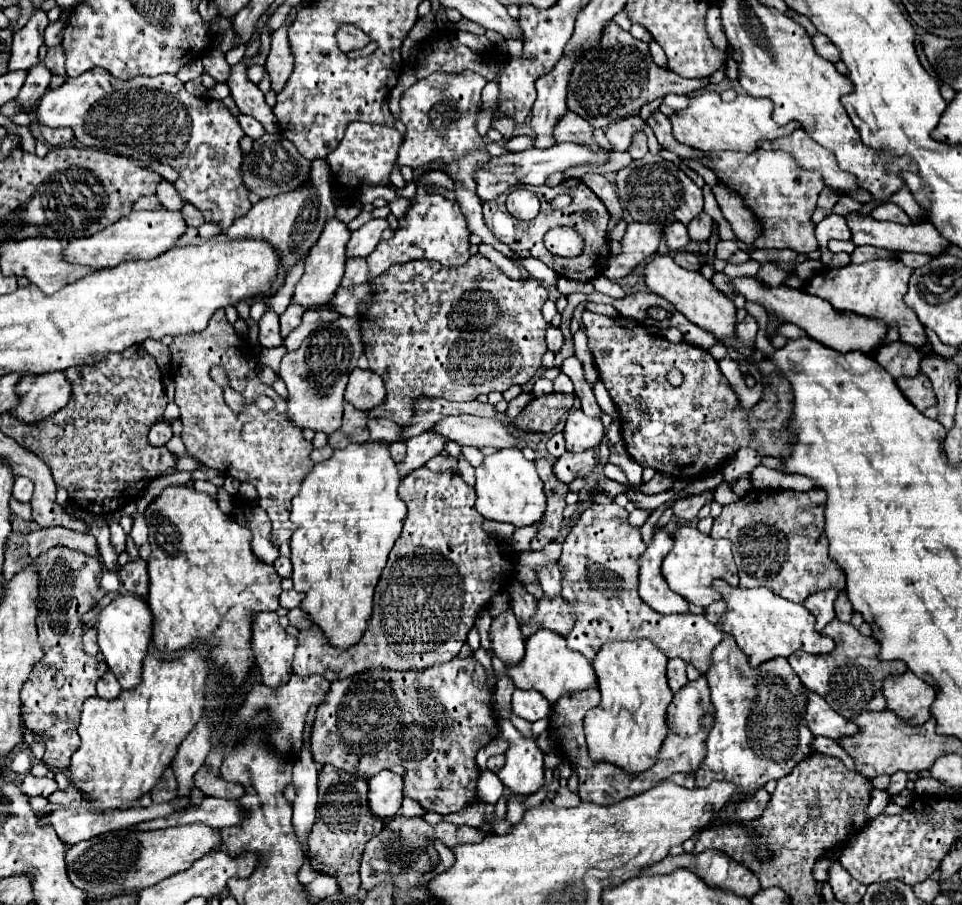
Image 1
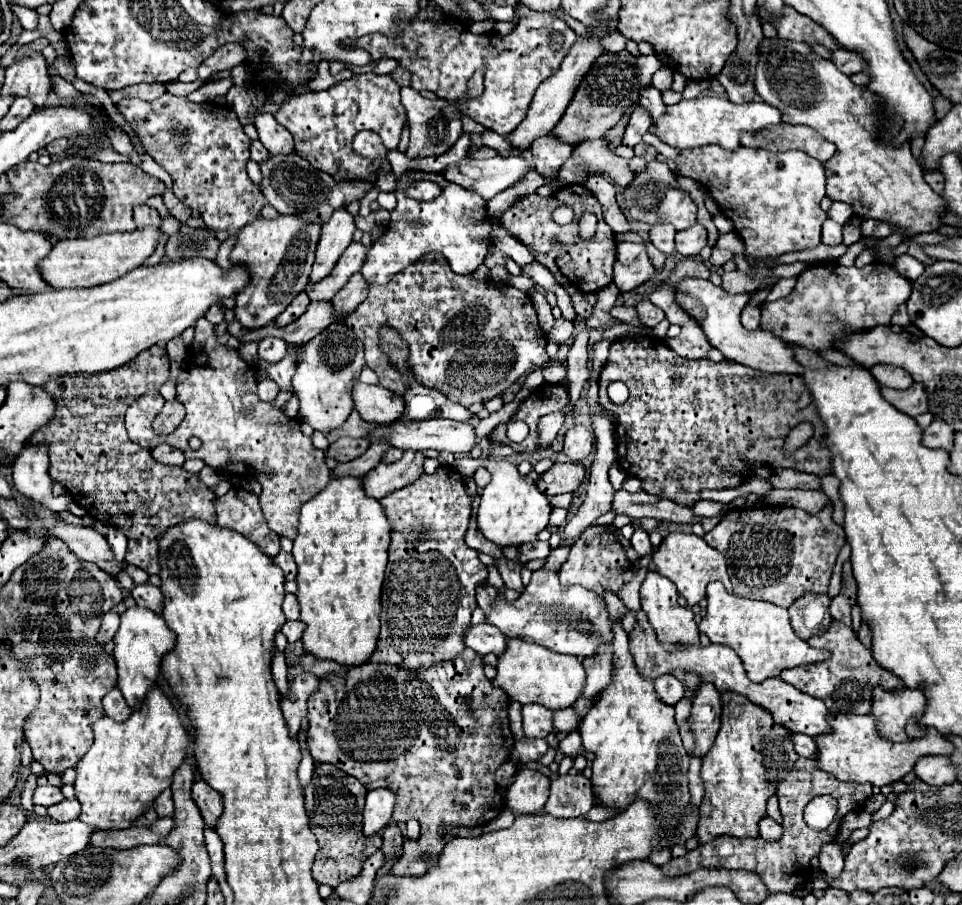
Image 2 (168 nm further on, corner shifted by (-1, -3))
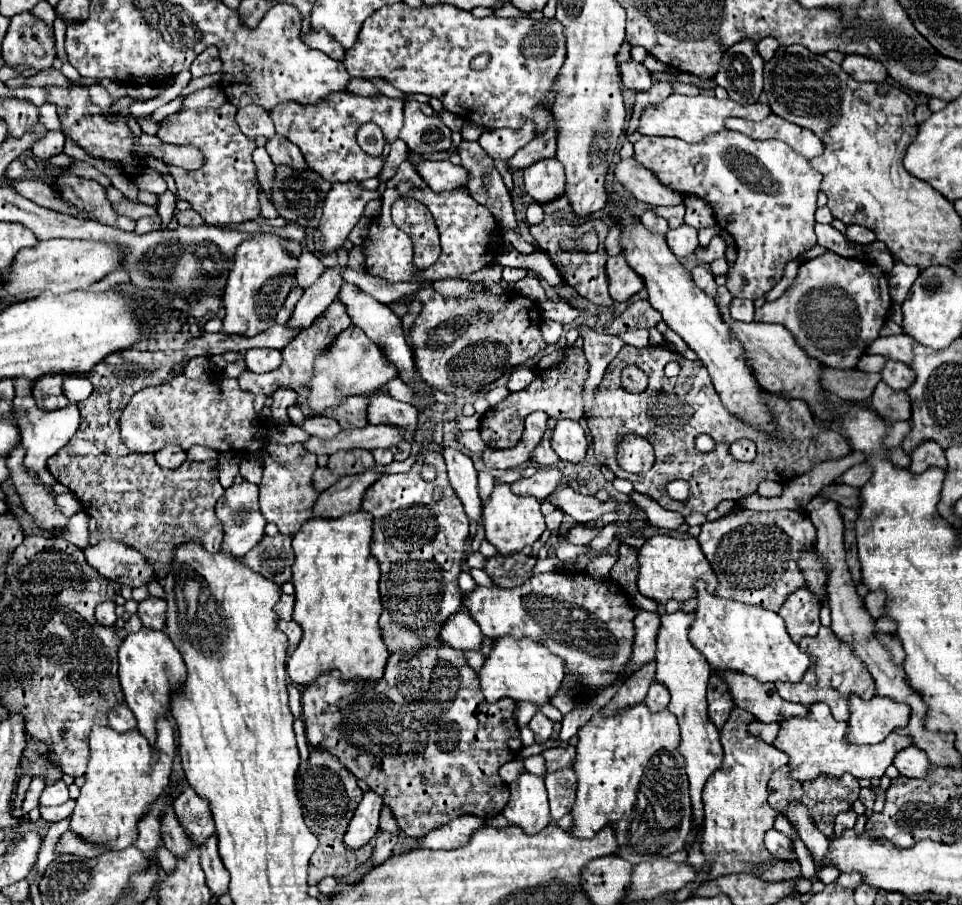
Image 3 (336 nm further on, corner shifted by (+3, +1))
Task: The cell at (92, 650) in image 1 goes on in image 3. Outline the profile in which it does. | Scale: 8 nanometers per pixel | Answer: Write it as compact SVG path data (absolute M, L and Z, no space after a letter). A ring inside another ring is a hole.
M106 600L106 602L100 602L98 606L96 606L96 620L98 620L98 624L102 624L102 626L114 626L114 622L116 622L116 612L114 612L114 602L112 600Z

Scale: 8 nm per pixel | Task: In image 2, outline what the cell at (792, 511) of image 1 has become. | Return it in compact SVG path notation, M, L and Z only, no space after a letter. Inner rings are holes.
M832 502L818 514L770 504L730 510L710 532L706 532L704 540L710 546L720 548L726 556L736 596L768 600L782 608L790 608L806 592L828 592L832 568L846 542L842 526L832 520L832 510Z

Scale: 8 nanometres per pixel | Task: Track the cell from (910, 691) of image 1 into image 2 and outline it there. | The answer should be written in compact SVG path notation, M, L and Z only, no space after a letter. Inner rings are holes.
M880 686L874 688L874 704L872 714L880 720L880 730L884 736L896 742L908 742L906 724L910 718L920 720L926 708L926 696L922 688L896 688L884 690Z

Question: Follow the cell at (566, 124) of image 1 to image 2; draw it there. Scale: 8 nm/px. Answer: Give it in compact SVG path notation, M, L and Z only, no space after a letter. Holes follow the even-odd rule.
M604 138L582 140L572 148L572 156L564 162L558 172L562 184L584 184L588 174L608 174L614 184L628 186L634 172L628 168L628 160L616 156Z

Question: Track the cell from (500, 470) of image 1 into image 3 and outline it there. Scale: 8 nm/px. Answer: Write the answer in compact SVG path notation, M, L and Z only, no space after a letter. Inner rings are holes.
M508 484L496 486L488 504L484 506L484 528L486 528L486 540L502 556L512 556L512 554L524 550L526 546L532 546L546 532L544 516L540 512L540 502L530 496L528 498L514 496Z

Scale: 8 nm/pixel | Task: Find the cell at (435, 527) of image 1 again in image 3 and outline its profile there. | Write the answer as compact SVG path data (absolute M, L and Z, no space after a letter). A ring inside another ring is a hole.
M430 450L420 454L410 472L376 480L362 498L362 510L372 514L374 534L370 552L380 564L380 594L384 606L380 616L382 638L390 652L412 654L416 648L438 640L442 624L462 606L458 574L468 538L468 516L448 482L442 454ZM424 462L438 470L434 482L420 478ZM434 488L444 492L444 498L438 502L432 496Z

